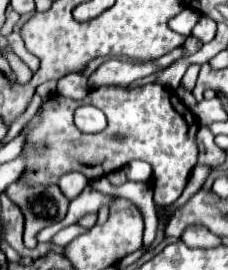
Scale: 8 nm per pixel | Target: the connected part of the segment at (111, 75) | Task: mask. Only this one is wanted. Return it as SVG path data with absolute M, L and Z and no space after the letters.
M183 48L173 50L171 54L155 60L155 62L145 62L145 64L131 64L131 62L121 62L121 60L107 60L101 64L91 76L89 76L89 86L99 88L103 84L119 84L119 86L129 86L145 76L151 76L157 68L165 68L179 60L183 54Z

